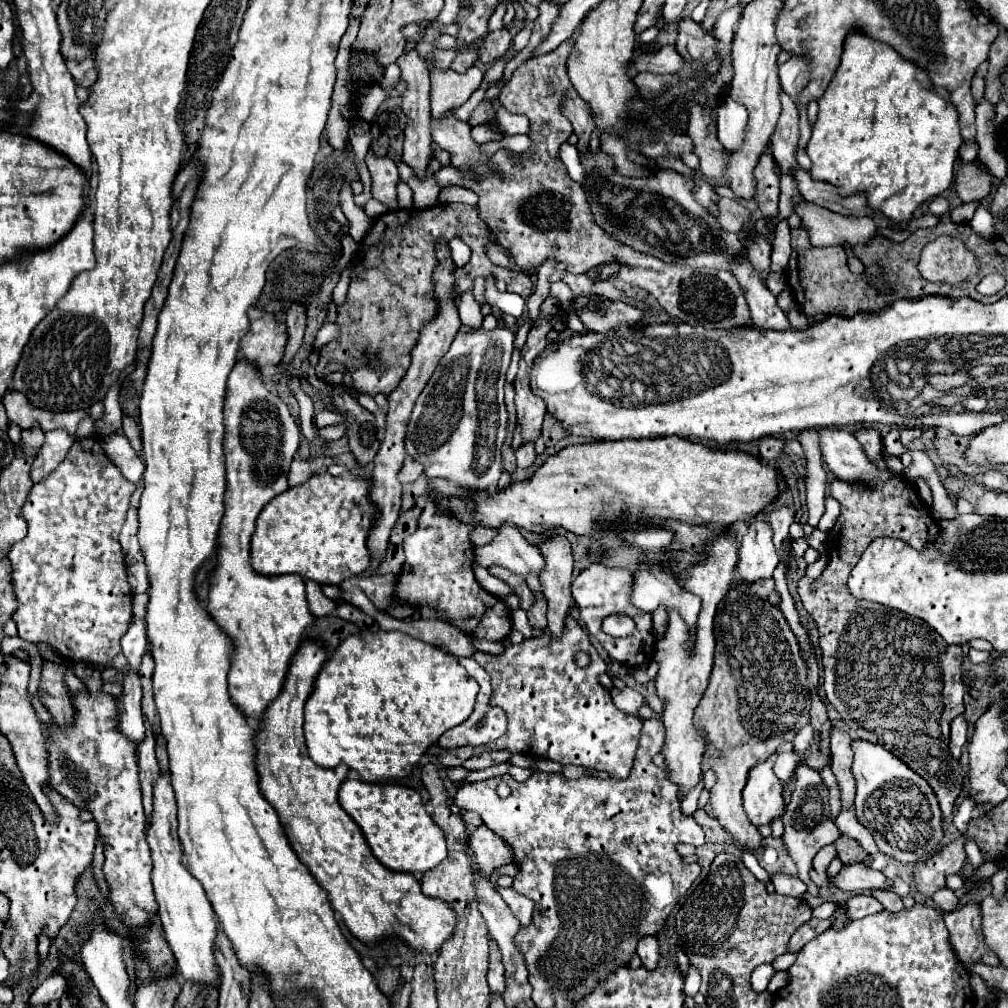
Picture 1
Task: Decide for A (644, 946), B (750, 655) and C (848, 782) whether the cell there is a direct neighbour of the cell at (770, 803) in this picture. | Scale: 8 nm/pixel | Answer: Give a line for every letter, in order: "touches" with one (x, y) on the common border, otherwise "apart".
A: apart
B: touches (742, 791)
C: apart

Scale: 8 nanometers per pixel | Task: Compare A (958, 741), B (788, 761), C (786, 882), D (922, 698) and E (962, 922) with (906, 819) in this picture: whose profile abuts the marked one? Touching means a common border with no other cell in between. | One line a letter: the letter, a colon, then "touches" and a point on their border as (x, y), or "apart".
A: apart
B: apart
C: apart
D: touches (910, 768)
E: apart

